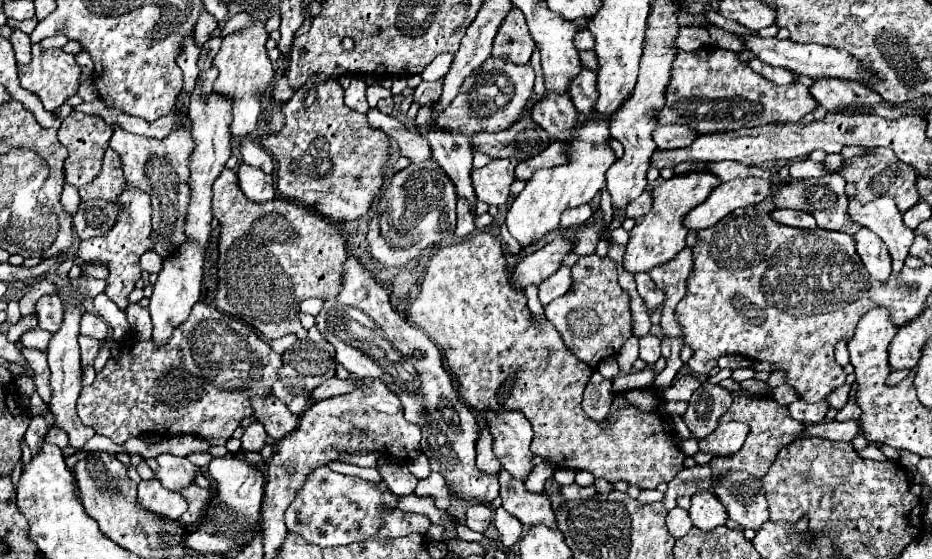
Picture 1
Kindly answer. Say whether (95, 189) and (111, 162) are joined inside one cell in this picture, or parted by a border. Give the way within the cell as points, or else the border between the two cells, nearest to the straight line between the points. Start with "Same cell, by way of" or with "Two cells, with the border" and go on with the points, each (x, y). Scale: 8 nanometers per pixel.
Same cell, by way of (105, 177)

